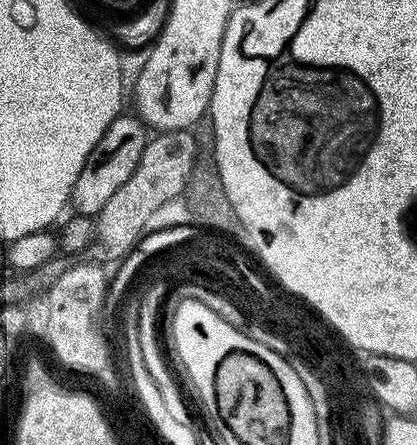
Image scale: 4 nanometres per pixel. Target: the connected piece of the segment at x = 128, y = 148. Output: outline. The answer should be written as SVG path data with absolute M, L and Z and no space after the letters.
M121 115L106 127L102 139L98 139L98 147L86 159L82 171L78 171L78 179L74 179L70 205L79 216L95 218L96 214L106 207L106 202L122 188L122 183L134 175L138 167L138 159L142 159L142 151L146 151L150 140L149 126L139 116Z

